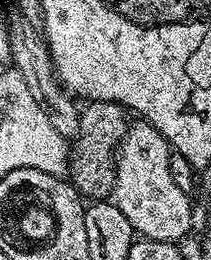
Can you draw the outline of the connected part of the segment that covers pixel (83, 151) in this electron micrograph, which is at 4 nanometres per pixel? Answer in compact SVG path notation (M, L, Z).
M91 101L81 106L79 133L73 137L68 153L68 180L83 198L91 202L107 200L116 179L116 154L128 128L127 110L117 101Z

